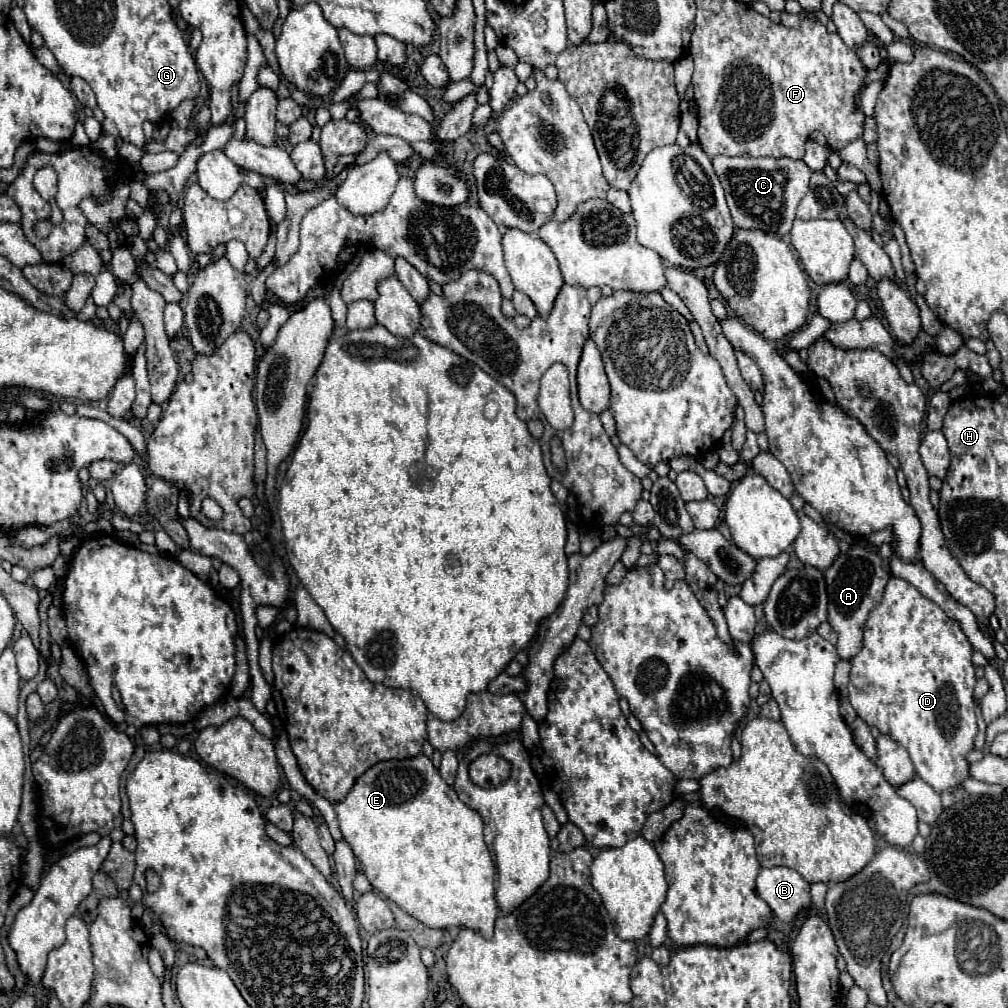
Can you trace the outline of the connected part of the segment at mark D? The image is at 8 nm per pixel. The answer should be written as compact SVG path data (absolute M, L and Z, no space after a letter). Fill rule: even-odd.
M892 576L882 602L870 612L864 626L860 652L850 658L850 704L868 726L878 728L886 736L890 734L892 740L908 750L916 776L930 784L938 794L944 790L956 790L958 784L968 778L966 754L972 750L978 730L976 702L972 698L976 684L972 652L974 648L966 634L962 634L958 622L954 622L940 606L924 598L910 582Z

